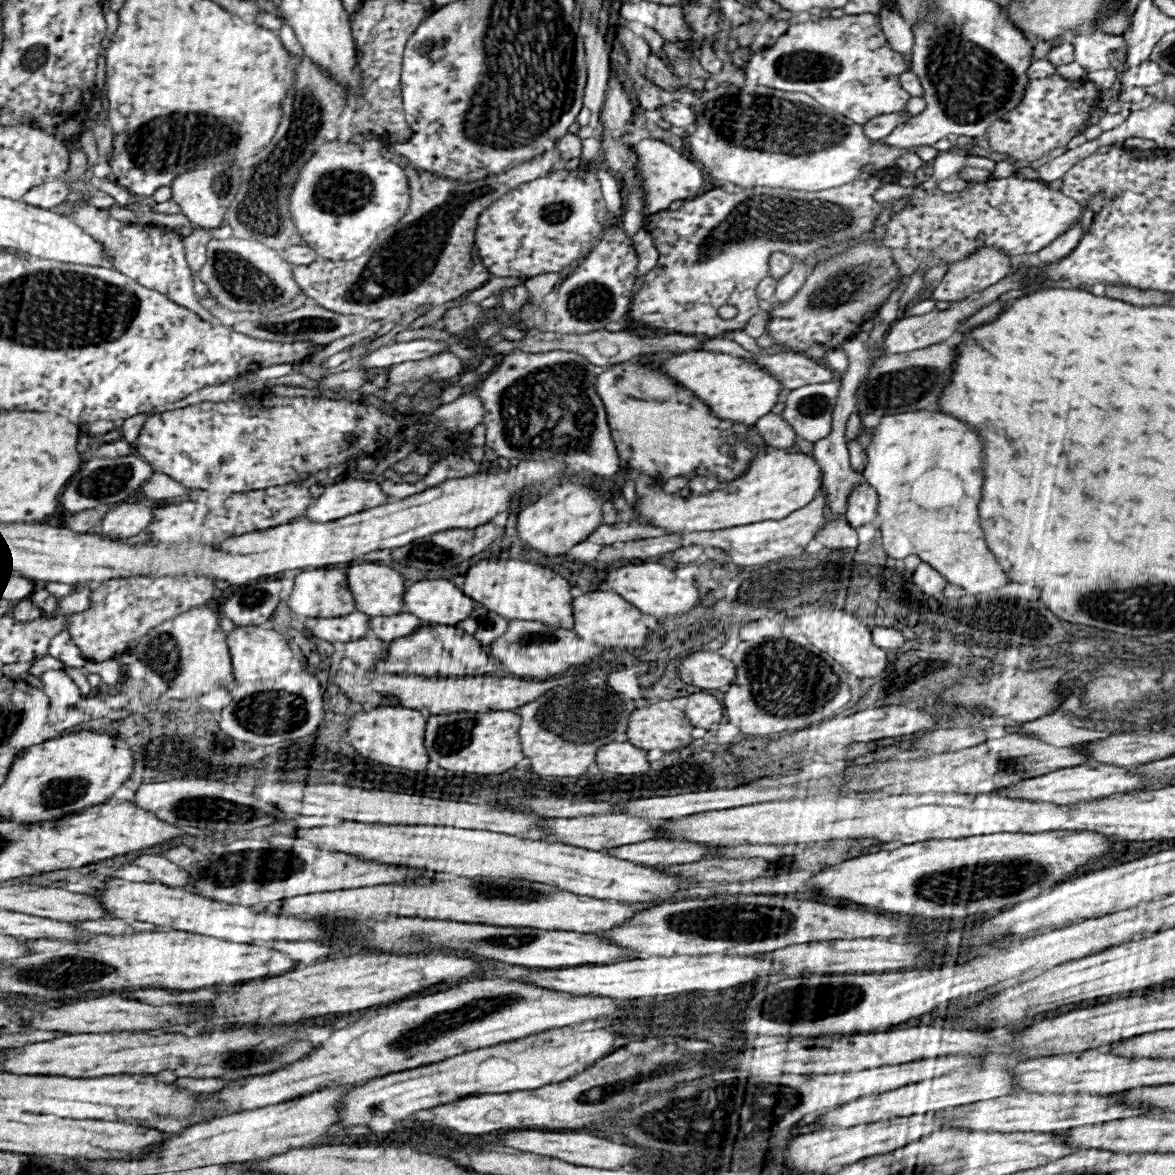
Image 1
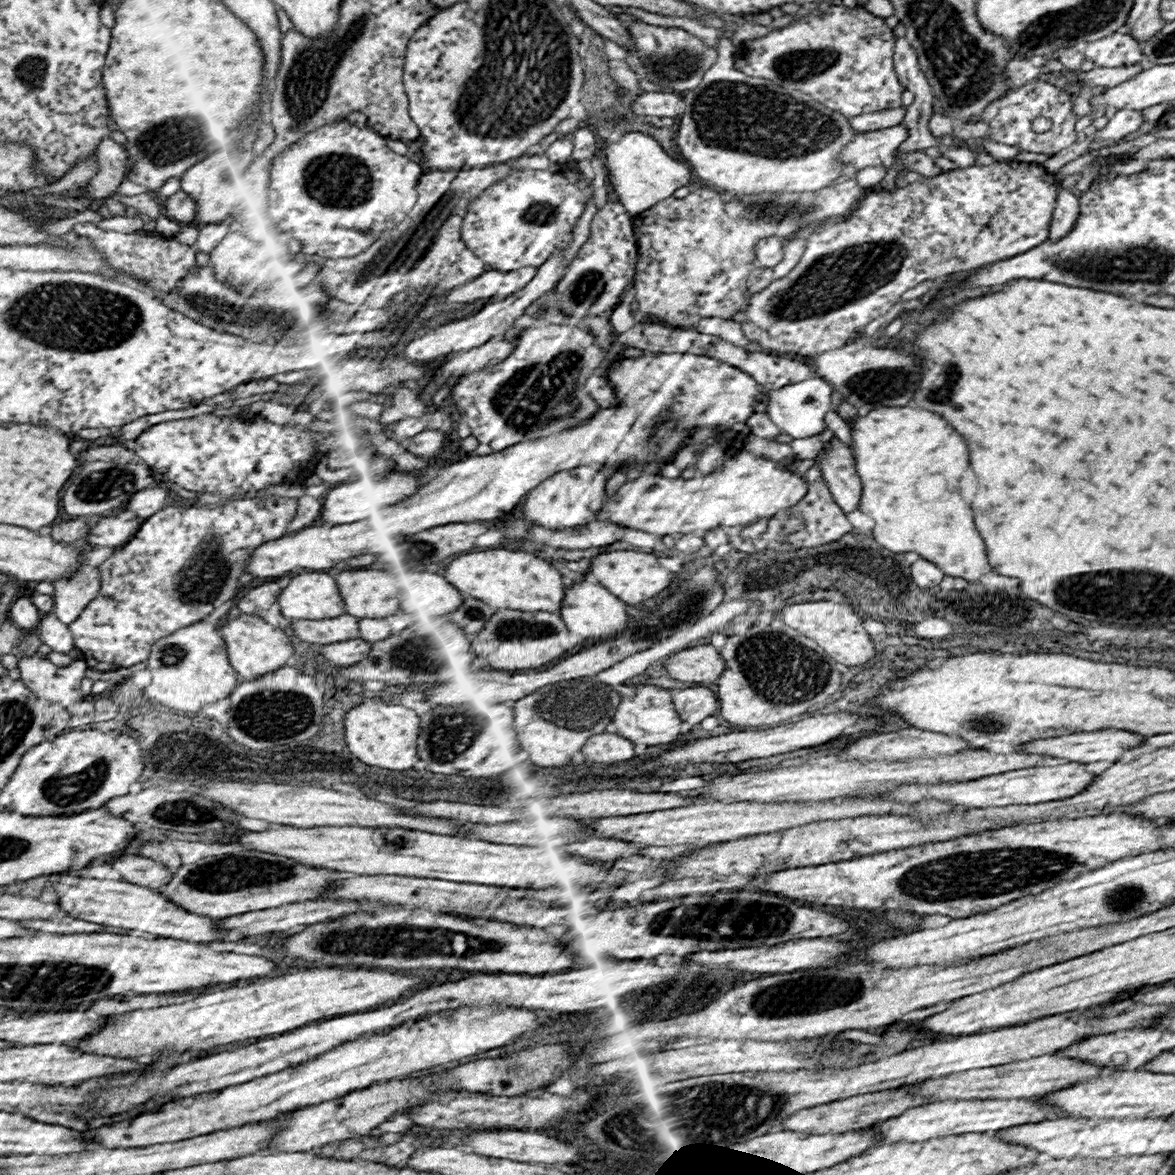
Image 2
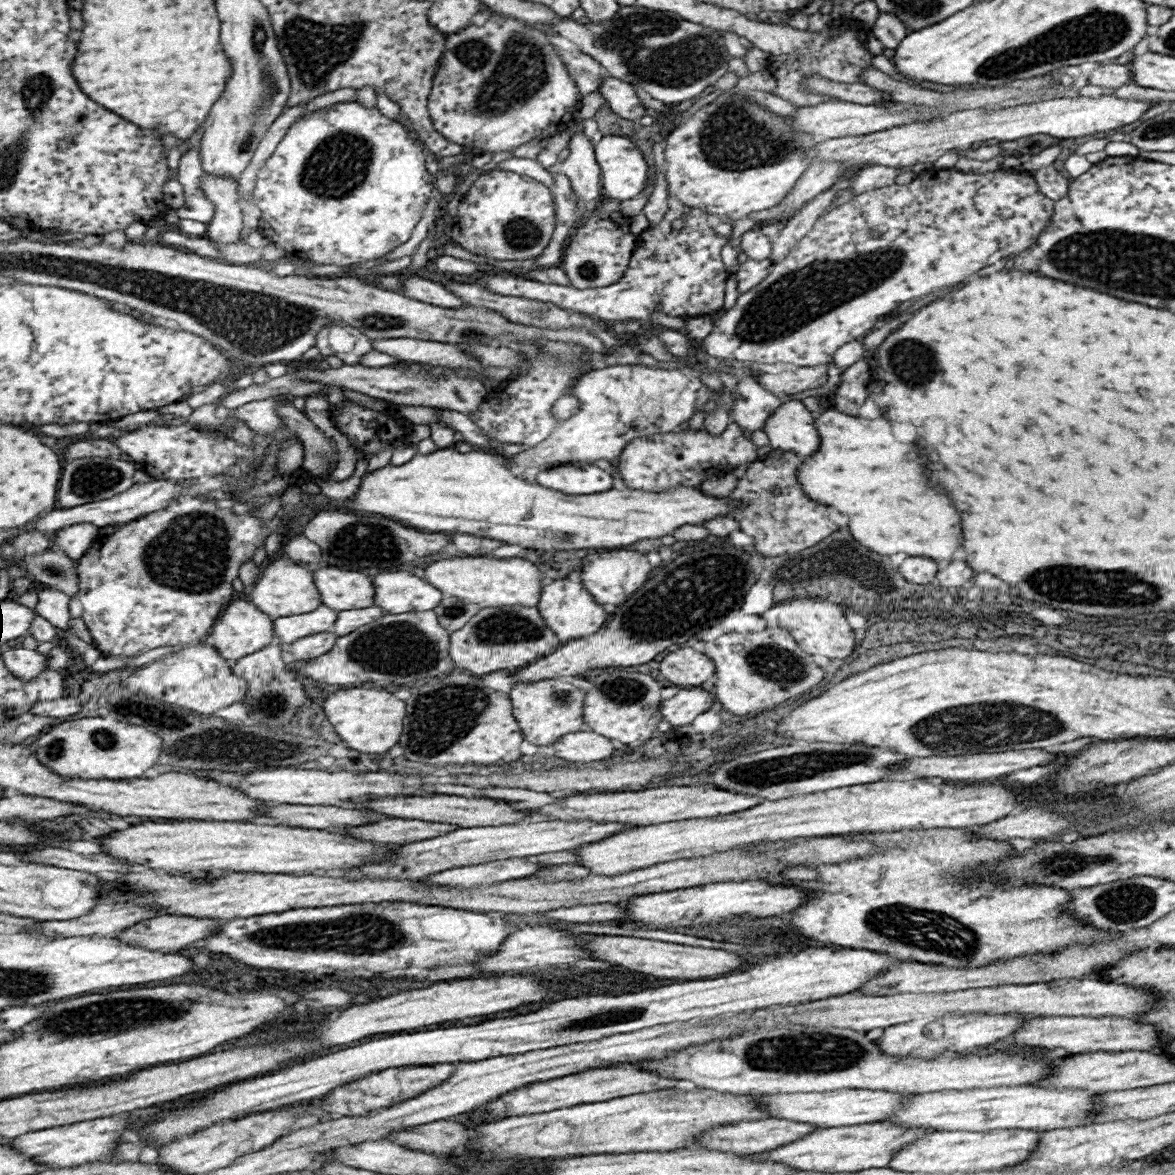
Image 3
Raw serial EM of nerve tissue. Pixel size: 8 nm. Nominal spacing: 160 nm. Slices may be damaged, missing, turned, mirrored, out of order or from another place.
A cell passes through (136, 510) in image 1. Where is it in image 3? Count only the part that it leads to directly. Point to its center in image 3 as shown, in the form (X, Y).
(77, 541)

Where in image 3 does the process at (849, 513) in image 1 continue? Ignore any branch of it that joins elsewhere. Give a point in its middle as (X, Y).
(791, 428)

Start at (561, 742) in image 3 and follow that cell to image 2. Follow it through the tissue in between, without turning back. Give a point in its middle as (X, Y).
(610, 748)

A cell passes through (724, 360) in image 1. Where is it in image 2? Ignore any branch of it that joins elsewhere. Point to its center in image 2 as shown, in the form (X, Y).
(692, 391)

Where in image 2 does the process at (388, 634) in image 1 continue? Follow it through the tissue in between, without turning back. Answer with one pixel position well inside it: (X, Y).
(372, 631)

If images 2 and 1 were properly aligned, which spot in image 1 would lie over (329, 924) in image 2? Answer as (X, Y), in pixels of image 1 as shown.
(327, 919)

